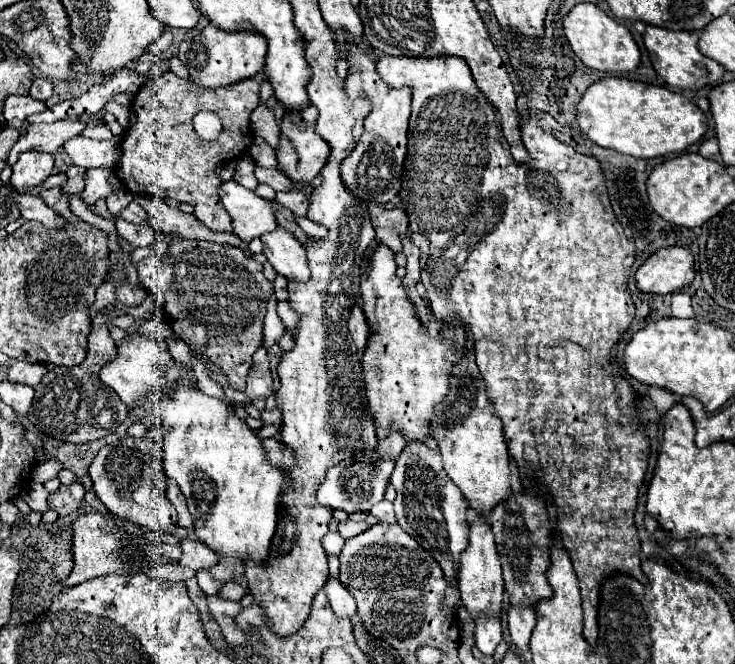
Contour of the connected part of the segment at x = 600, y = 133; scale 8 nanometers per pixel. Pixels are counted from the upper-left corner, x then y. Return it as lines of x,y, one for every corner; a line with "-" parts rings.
619,76
601,78
587,88
577,106
577,124
597,146
635,158
685,152
707,132
707,116
681,92

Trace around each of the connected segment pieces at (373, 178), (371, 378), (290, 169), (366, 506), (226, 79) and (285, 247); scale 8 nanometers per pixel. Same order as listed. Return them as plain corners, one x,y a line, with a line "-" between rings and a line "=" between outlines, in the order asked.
347,44
347,60
349,60
350,75
345,79
345,90
350,98
367,96
373,102
373,110
365,118
365,128
361,138
355,142
355,148
347,154
347,158
341,162
341,178
345,178
345,184
353,194
359,194
361,200
365,202
377,202
377,204
387,204
391,198
397,196
397,190
401,188
401,170
403,170
403,160
407,152
407,122
411,114
411,88
391,88
383,82
383,78
377,72
377,54
371,46
363,44
=
377,244
371,256
361,278
363,310
373,326
373,338
361,358
369,410
375,418
377,436
399,430
411,440
425,440
429,436
433,406
447,394
449,370
463,354
465,334
449,326
433,336
429,328
421,324
415,304
409,300
401,278
395,274
397,264
391,248
=
309,104
303,110
285,112
281,120
281,136
275,148
279,162
277,168
285,172
285,176
291,178
293,182
311,182
319,174
321,166
325,166
325,158
329,156
329,146
325,146
325,140
319,138
317,132
313,132
313,118
317,118
317,114
315,108
=
347,458
339,462
335,468
329,470
327,480
319,486
317,490
317,502
325,504
333,510
345,510
345,512
369,512
373,504
381,502
387,490
387,484
391,480
395,462
389,458
379,458
379,460
357,460
357,458
=
209,24
203,28
199,40
188,39
192,44
183,44
179,48
179,60
185,64
189,74
193,76
197,86
205,88
217,88
217,86
227,86
245,78
251,78
263,68
265,54
267,54
267,38
261,38
261,34
253,30
237,30
237,32
227,32
217,28
215,24
=
277,226
273,232
263,234
261,242
263,242
263,254
267,256
269,264
277,270
277,274
297,280
309,278
305,248
291,232

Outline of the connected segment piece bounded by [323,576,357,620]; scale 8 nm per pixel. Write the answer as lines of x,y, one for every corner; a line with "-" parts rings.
329,576
323,588
325,588
325,592
327,592
327,598
329,598
329,602
331,602
331,608
333,608
339,616
347,616
347,618
355,620
355,616
357,616
355,600
353,600
351,594
345,590
345,586
341,584
341,580
335,578
335,576

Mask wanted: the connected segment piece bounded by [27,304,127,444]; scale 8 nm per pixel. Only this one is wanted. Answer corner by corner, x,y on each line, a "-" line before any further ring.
109,304
101,308
97,316
91,320
87,358
79,366
73,368
59,366
47,372
43,380
35,386
35,396
27,418
39,428
39,432
55,440
87,444
117,430
117,426
123,424
123,420
127,418
125,402
121,402
121,398
113,394
113,390
99,380
101,364
113,360
113,354
117,354
117,346
109,336
109,326
113,324
113,318
107,314
109,308
117,308
117,306

